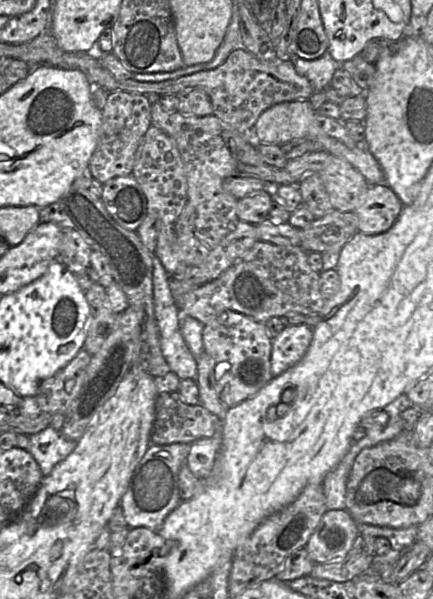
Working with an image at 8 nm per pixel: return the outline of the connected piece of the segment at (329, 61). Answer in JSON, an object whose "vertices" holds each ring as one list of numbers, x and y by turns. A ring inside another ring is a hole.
{"vertices":[[328,51,314,60,293,57,293,65,298,74,309,80,314,93,330,87,334,72,341,63,335,61]]}

